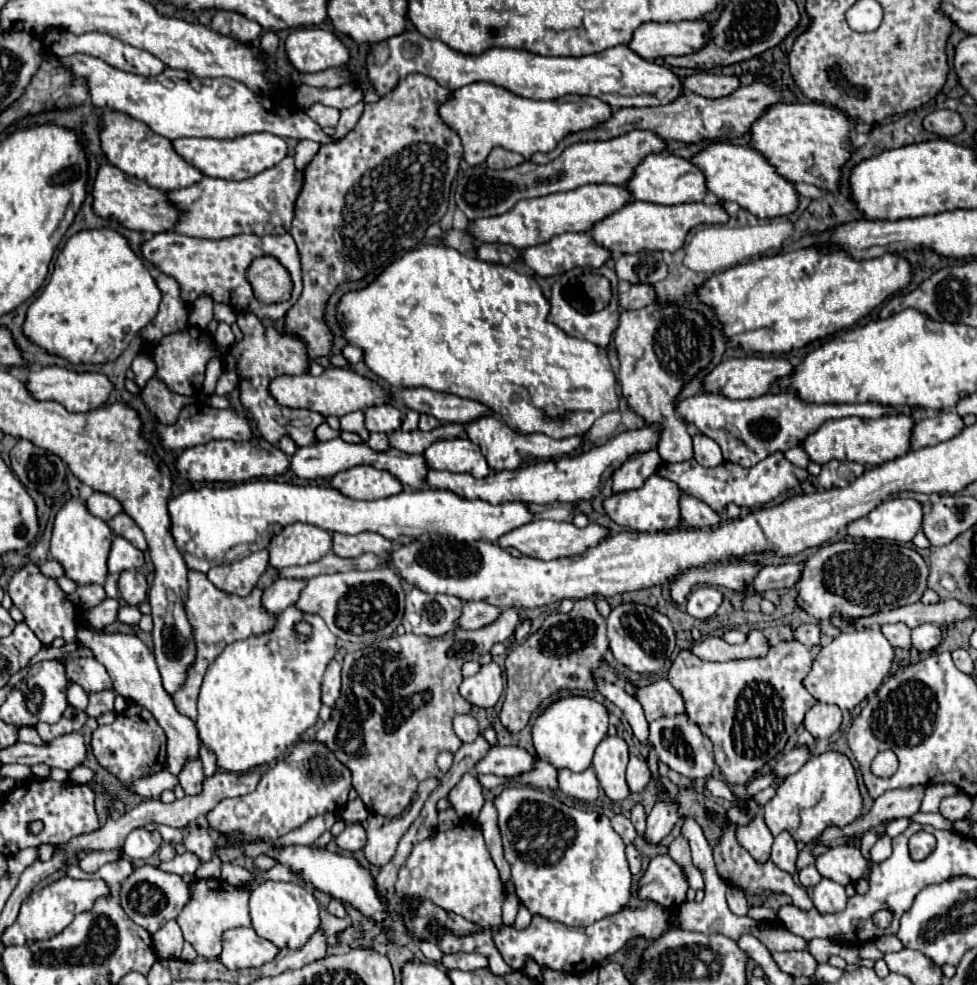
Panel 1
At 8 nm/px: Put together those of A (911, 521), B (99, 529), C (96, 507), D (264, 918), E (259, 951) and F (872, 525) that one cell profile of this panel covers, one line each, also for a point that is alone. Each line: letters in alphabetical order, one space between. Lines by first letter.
A F
B
C
D
E

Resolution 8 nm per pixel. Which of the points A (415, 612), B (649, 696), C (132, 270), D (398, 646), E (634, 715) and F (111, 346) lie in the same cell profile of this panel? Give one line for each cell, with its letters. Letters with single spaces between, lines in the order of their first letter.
A
B
C F
D
E

